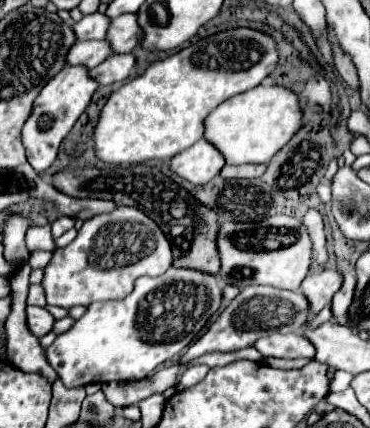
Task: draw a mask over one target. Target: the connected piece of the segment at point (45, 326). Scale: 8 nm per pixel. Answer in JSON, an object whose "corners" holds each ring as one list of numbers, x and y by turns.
{"corners":[[26,306,26,326,34,336,44,336,52,330,54,318,46,308]]}

